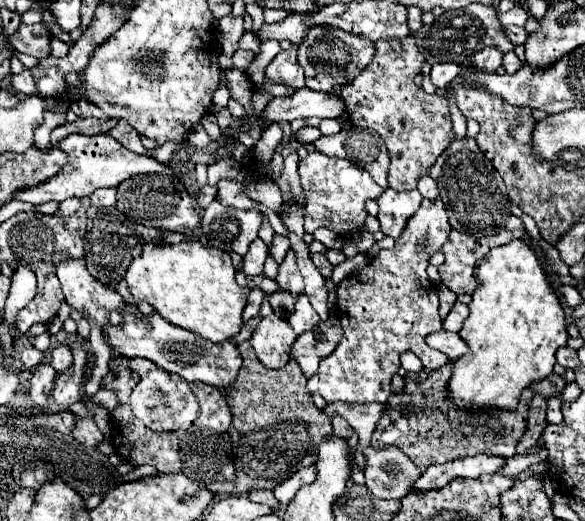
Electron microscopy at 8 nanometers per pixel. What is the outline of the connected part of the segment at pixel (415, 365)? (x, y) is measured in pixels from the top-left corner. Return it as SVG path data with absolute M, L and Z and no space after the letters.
M410 352L402 354L402 368L404 368L406 372L422 372L422 370L424 370L422 362L420 362L414 354L410 354Z

